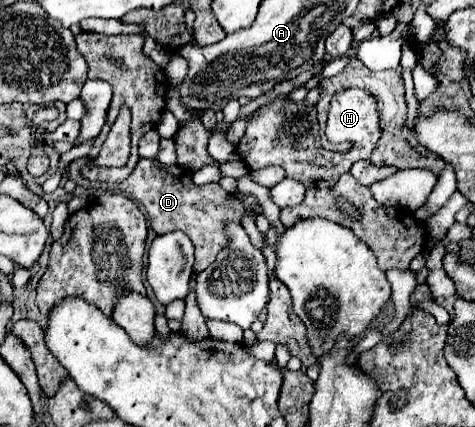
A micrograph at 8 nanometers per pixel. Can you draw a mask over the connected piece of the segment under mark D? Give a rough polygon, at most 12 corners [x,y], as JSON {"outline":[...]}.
{"outline":[[139,158],[121,192],[159,236],[181,230],[201,272],[247,206],[193,172]]}

